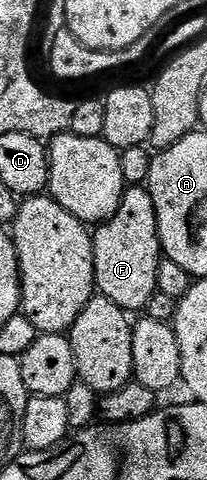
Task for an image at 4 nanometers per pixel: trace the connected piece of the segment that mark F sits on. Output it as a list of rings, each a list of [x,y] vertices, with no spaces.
[[[146,185],[127,186],[124,189],[121,208],[117,208],[115,215],[94,231],[93,241],[98,293],[128,312],[143,310],[147,306],[147,310],[143,310],[146,317],[174,323],[179,299],[157,292],[157,268],[161,261],[159,225],[153,196]]]

